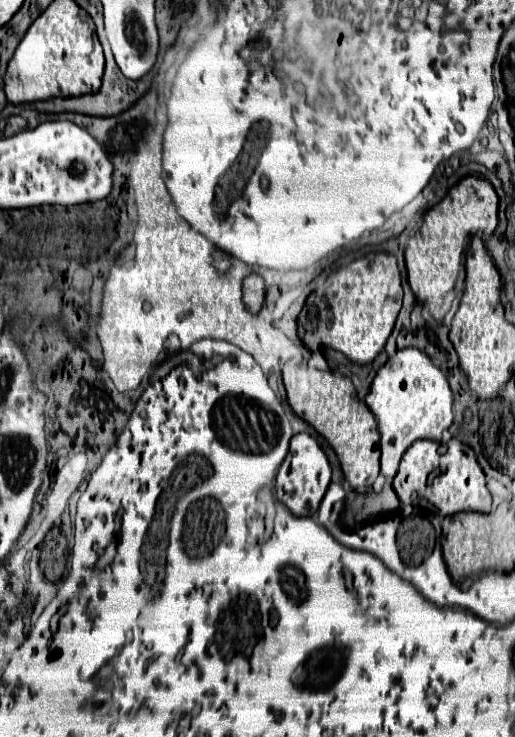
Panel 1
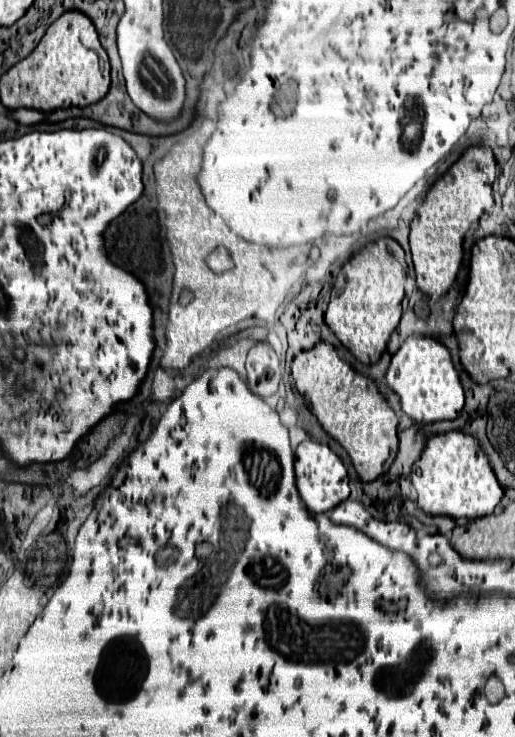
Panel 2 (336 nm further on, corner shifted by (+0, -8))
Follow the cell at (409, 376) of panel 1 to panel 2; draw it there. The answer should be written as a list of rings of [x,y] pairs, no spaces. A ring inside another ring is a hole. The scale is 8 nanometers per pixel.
[[[411,336],[411,340],[405,340],[401,344],[399,352],[391,358],[387,384],[399,396],[403,412],[417,424],[455,420],[465,402],[463,388],[451,362],[449,350],[441,342],[425,336]]]

